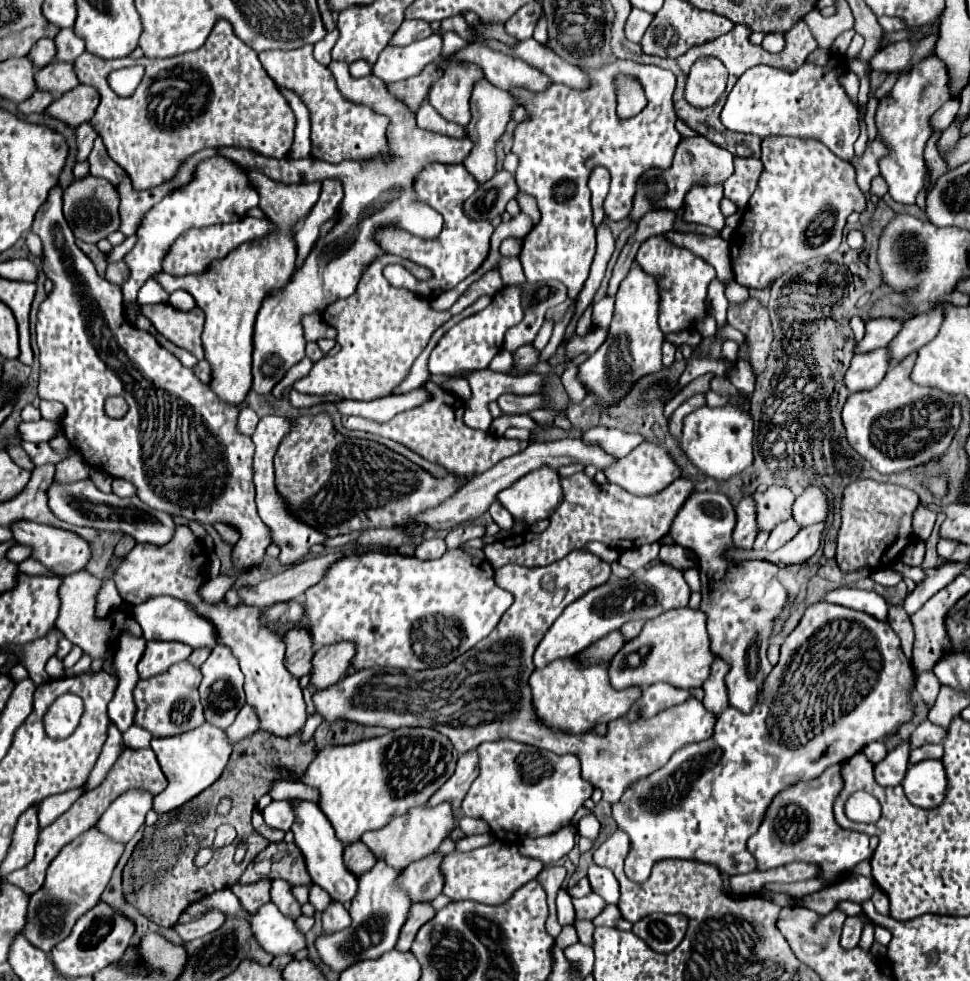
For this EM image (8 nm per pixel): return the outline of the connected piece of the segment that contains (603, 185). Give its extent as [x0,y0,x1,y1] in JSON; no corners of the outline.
[588,165,610,228]

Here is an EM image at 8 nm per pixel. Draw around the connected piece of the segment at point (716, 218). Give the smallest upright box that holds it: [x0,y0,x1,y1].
[684,185,724,231]

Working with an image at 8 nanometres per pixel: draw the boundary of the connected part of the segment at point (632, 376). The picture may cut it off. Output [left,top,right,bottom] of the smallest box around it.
[580,263,664,405]

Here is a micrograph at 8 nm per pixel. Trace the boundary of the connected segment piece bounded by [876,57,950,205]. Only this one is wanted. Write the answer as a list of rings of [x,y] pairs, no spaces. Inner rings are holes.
[[[928,57],[920,61],[920,65],[916,63],[910,73],[902,75],[896,81],[890,97],[878,103],[876,127],[878,133],[884,137],[884,141],[892,147],[890,157],[884,157],[880,161],[880,171],[890,187],[888,193],[892,195],[894,201],[904,205],[914,205],[916,195],[924,189],[924,175],[926,175],[924,147],[932,135],[928,121],[934,115],[934,111],[940,109],[940,105],[946,103],[948,99],[950,91],[948,91],[946,65],[938,57]]]

